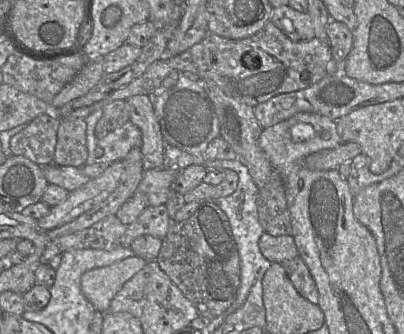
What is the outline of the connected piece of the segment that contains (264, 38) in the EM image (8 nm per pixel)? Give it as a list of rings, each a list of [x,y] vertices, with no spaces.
[[[269,20],[260,31],[244,39],[208,34],[185,52],[173,57],[164,56],[153,62],[143,75],[105,99],[89,107],[76,109],[60,120],[85,119],[94,110],[110,102],[125,101],[135,95],[154,96],[161,90],[164,78],[172,71],[182,72],[198,81],[211,81],[227,96],[255,107],[277,95],[299,91],[319,82],[327,76],[326,67],[331,60],[328,40],[314,37],[309,41],[293,42]]]

